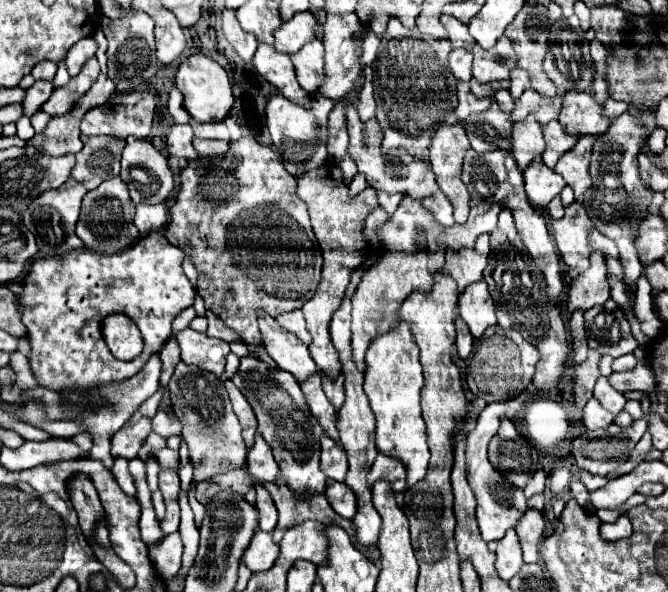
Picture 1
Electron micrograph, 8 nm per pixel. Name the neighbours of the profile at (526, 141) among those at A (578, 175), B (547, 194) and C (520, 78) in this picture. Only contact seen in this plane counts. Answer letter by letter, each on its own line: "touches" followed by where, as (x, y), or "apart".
A: apart
B: touches (530, 163)
C: apart

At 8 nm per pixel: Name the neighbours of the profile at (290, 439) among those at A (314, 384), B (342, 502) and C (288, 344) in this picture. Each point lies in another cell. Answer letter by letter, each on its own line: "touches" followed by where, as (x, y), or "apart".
A: touches (308, 408)
B: touches (324, 486)
C: touches (290, 373)

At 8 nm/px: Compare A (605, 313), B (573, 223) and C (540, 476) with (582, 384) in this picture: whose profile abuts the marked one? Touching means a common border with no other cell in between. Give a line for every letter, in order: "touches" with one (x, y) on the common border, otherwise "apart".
A: touches (596, 350)
B: apart
C: apart

